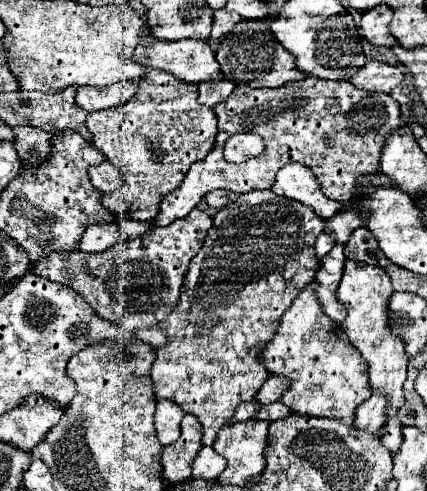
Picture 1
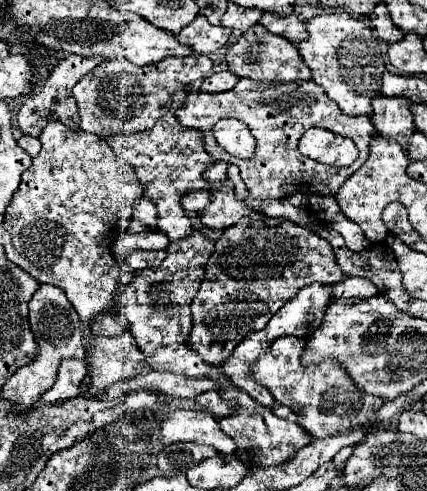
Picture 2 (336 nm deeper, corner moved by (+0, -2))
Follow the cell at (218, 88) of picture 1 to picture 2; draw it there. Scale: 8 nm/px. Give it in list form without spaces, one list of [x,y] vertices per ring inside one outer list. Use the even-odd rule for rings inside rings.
[[[232,71],[212,73],[212,75],[208,75],[208,77],[202,81],[200,89],[206,91],[206,93],[222,93],[222,91],[232,89],[232,87],[238,83],[238,79],[240,79],[240,77],[234,75]]]

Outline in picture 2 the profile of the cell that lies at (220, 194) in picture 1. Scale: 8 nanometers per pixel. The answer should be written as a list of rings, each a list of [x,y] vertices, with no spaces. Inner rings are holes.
[[[198,189],[198,191],[188,191],[184,197],[182,197],[182,207],[186,211],[202,211],[202,207],[206,207],[210,203],[210,193],[206,189]]]

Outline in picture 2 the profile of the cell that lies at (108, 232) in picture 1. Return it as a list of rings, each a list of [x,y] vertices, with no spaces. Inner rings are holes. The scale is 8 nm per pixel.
[[[136,251],[128,257],[128,267],[132,267],[134,271],[154,269],[160,267],[164,259],[166,259],[166,251]]]

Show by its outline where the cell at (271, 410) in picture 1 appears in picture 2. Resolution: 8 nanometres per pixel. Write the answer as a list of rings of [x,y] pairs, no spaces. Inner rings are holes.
[[[206,391],[206,393],[198,395],[198,397],[196,397],[196,403],[198,403],[202,409],[214,413],[216,417],[226,417],[226,415],[230,415],[230,409],[232,409],[230,403],[226,403],[224,399],[220,399],[220,395],[218,395],[216,391]]]

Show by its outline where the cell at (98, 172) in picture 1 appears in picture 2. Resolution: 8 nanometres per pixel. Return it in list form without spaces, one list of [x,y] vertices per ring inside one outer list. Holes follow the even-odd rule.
[[[142,197],[142,199],[138,199],[138,201],[134,203],[134,213],[132,213],[132,217],[134,217],[140,225],[144,225],[144,227],[148,227],[148,229],[158,229],[158,213],[156,213],[156,207],[154,207],[154,203],[150,203],[150,199],[146,199],[146,197]]]

